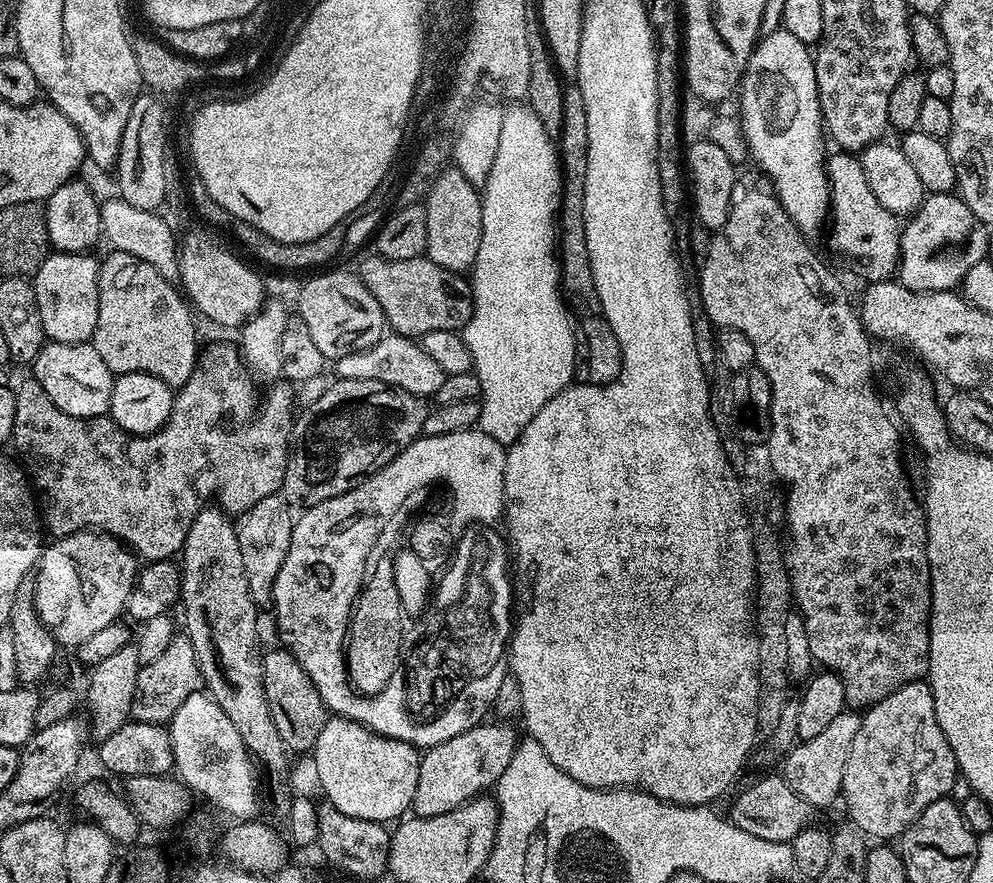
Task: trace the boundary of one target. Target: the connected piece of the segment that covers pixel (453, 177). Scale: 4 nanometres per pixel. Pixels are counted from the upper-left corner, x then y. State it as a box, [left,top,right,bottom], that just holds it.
[423,166,482,273]

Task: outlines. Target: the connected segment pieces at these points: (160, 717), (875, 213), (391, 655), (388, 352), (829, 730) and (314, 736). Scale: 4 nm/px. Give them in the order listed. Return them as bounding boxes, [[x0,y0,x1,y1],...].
[[131,634,204,725],[826,151,901,281],[346,589,406,696],[334,334,445,398],[782,710,861,810],[262,650,326,754]]

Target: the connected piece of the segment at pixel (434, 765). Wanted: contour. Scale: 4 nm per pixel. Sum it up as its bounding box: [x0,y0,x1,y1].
[411,724,518,816]

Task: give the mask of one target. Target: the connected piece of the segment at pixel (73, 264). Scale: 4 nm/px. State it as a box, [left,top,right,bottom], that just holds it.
[31,251,100,344]

